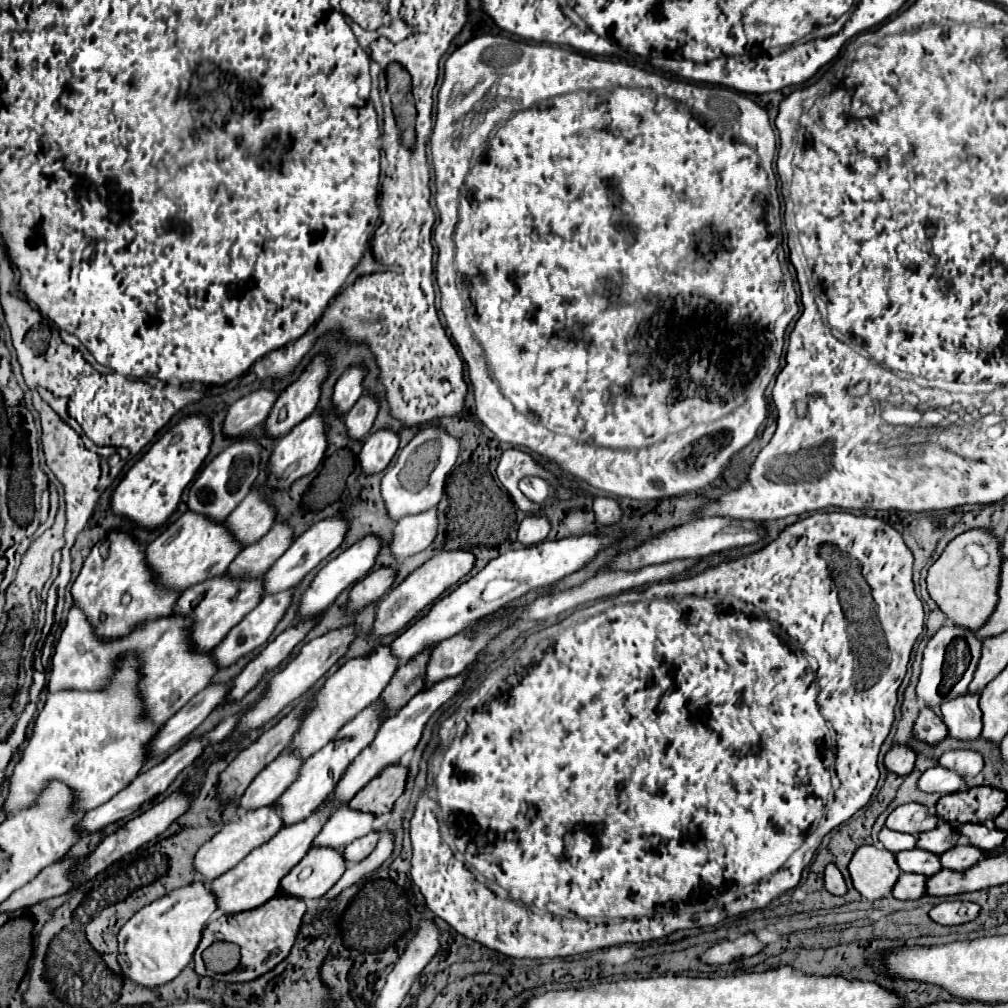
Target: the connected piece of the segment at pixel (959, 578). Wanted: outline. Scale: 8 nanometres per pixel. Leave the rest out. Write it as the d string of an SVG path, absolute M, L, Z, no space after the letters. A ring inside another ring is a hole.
M971 529L961 533L959 537L955 537L945 551L941 553L941 557L929 567L929 575L927 575L927 589L931 599L941 607L941 611L953 619L955 625L967 627L971 631L981 629L981 625L985 625L985 619L989 619L989 615L993 613L993 609L997 607L997 585L999 585L999 571L1001 571L1001 539L991 535L985 529ZM971 543L979 543L985 551L985 561L983 565L977 565L975 559L969 555L967 547Z

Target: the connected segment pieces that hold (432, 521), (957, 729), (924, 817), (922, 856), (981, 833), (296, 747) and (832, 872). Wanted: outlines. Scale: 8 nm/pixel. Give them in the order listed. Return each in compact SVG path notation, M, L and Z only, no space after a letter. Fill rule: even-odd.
M427 509L425 513L401 517L401 523L395 525L395 539L391 553L397 559L405 559L429 547L433 537L439 533L439 509Z
M965 693L965 697L955 697L953 701L945 701L941 705L943 723L949 727L949 735L957 739L975 739L981 733L981 709L979 709L979 693Z
M907 803L897 807L889 817L887 817L887 827L893 831L901 831L901 833L911 833L911 835L919 835L923 831L935 829L939 823L937 815L931 815L927 811L925 805L919 803Z
M917 847L911 851L897 853L897 863L899 863L901 871L905 871L905 873L923 873L923 875L931 877L941 871L939 855L929 853L925 849L917 849Z
M965 823L965 825L959 825L957 831L961 835L967 835L971 845L975 847L981 847L985 851L993 851L995 847L999 847L1003 841L1005 841L1005 833L1001 833L1001 829L987 825L987 823Z
M377 645L369 655L349 659L315 693L315 699L317 699L315 707L307 711L307 717L303 719L301 729L293 737L291 749L295 753L301 753L303 759L317 753L325 743L329 743L333 739L333 735L341 729L341 725L345 725L361 709L365 709L367 705L371 705L373 701L379 699L381 689L385 689L385 685L389 685L389 677L393 677L397 667L399 667L399 661L397 661L397 657L391 655L389 645Z
M831 863L827 865L825 869L825 889L833 895L845 895L847 893L847 885L845 885L845 879L841 875L841 871Z

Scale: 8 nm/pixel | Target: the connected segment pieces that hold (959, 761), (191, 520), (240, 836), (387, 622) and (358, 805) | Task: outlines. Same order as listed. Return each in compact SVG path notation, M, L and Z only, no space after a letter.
M949 749L941 755L939 765L947 769L955 769L965 777L973 777L983 769L981 753L973 753L973 749Z
M187 509L175 523L167 525L167 529L147 547L147 561L159 575L163 585L185 591L195 583L227 571L239 551L243 551L243 543L237 541L225 521L215 521Z
M267 805L261 809L249 809L243 811L243 815L239 817L239 821L235 823L227 823L213 839L209 839L201 851L197 851L197 859L195 859L195 869L197 873L203 875L203 881L213 881L215 877L219 877L221 873L225 873L227 869L231 869L233 865L241 863L255 847L263 845L265 841L269 841L279 829L281 829L281 819L277 817L277 805Z
M453 549L453 551L437 553L437 557L431 557L425 565L421 565L421 569L415 569L405 581L401 581L395 589L391 589L381 599L377 615L375 615L373 635L381 637L381 635L389 635L389 633L395 633L401 627L405 627L413 617L417 617L417 613L423 607L427 607L429 603L439 599L445 589L459 583L459 579L463 579L473 569L473 565L475 565L475 555L467 549Z
M401 763L385 767L373 781L369 781L351 801L351 809L367 811L373 815L389 813L393 809L393 803L403 795L405 783L407 783L409 769Z

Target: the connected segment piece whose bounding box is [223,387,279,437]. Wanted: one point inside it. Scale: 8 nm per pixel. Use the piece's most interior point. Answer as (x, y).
(253, 408)

